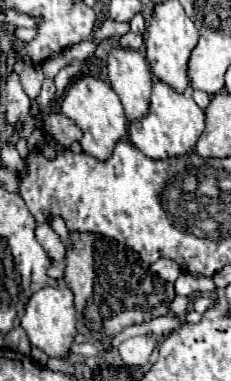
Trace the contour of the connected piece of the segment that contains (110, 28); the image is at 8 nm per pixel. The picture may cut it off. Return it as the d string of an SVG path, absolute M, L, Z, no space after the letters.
M107 19L93 35L93 42L99 44L106 38L121 37L130 31L130 26L126 23L117 23L114 20Z

